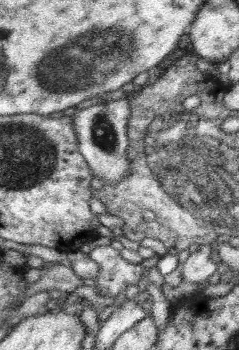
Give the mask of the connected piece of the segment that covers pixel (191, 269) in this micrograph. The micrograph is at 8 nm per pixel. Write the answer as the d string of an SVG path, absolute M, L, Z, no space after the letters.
M207 244L200 247L197 252L191 253L183 264L180 264L183 282L202 283L205 280L208 281L217 270L216 249Z

